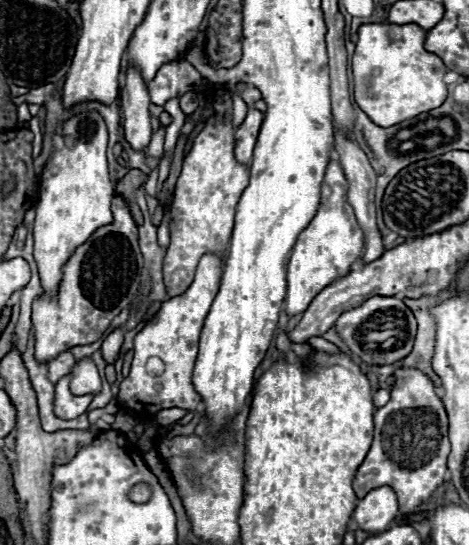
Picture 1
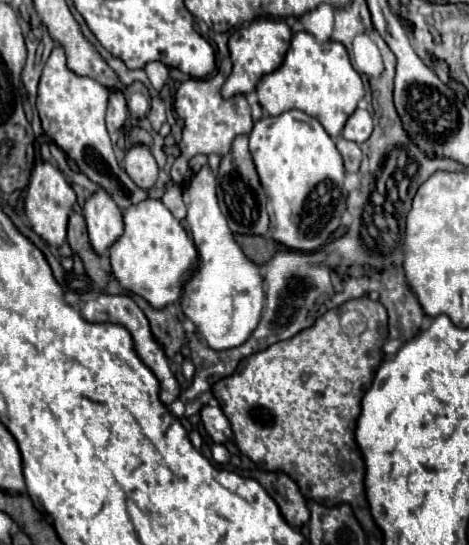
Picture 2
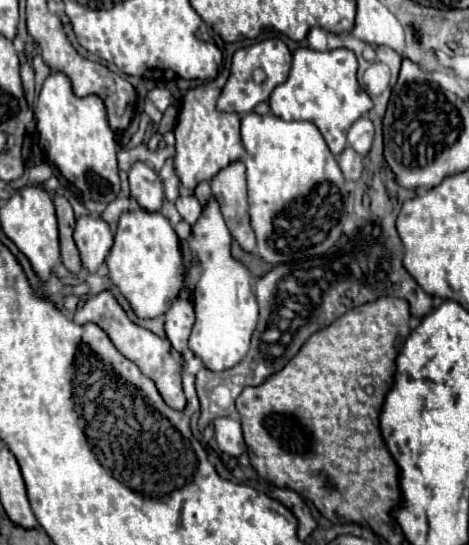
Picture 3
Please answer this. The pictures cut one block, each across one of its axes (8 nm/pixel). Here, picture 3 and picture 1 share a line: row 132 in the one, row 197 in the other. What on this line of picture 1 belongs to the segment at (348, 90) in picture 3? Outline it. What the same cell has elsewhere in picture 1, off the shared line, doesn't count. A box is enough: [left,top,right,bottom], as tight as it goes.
[286,160,364,316]

